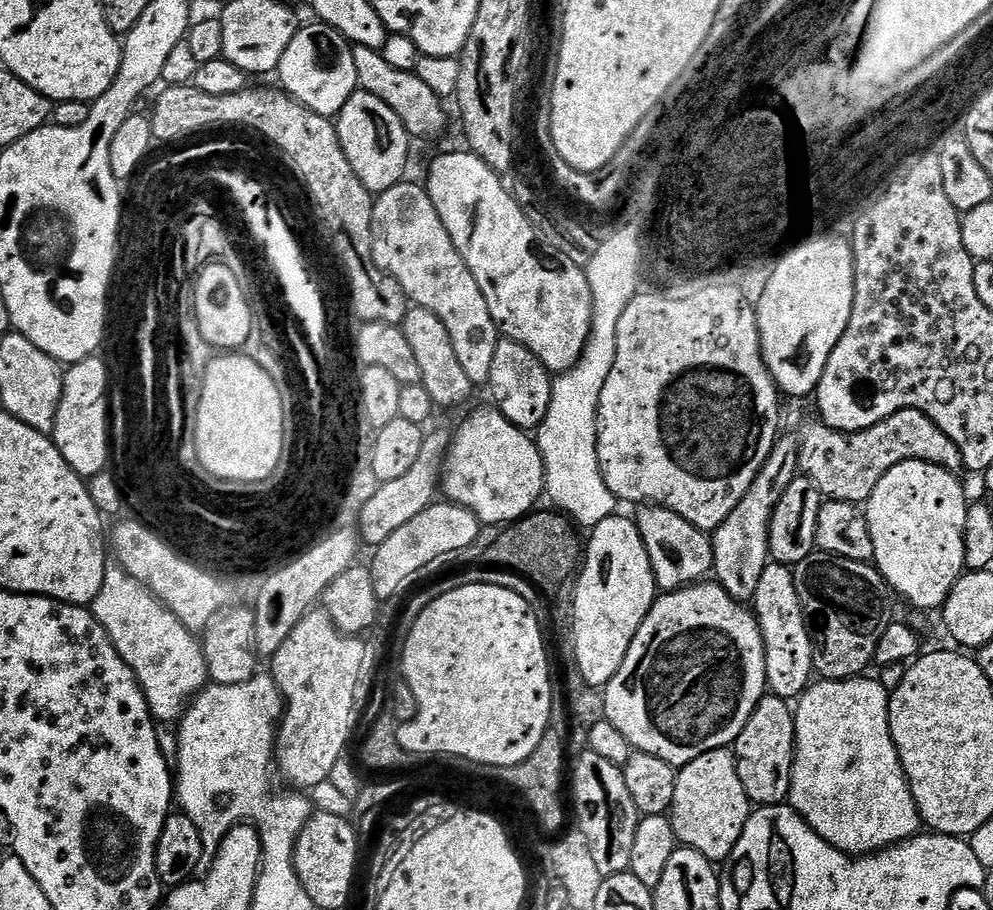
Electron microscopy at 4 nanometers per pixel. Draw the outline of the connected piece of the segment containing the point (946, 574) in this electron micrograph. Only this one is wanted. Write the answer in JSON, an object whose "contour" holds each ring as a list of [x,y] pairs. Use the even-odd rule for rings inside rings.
{"contour":[[[907,460],[888,471],[878,482],[878,486],[874,486],[874,494],[870,494],[868,499],[866,515],[870,538],[874,542],[872,560],[883,574],[889,589],[895,595],[897,592],[898,595],[905,596],[913,604],[913,609],[943,609],[950,590],[954,590],[958,578],[966,571],[964,531],[970,497],[964,493],[960,479],[957,473],[947,472],[942,466],[921,460]]]}

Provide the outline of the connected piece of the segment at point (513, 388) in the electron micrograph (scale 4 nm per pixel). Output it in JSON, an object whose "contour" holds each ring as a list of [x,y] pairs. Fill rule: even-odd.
{"contour":[[[502,338],[496,343],[486,388],[492,391],[491,403],[511,424],[525,430],[536,430],[550,408],[553,377],[547,366],[530,350],[526,350],[526,346]]]}

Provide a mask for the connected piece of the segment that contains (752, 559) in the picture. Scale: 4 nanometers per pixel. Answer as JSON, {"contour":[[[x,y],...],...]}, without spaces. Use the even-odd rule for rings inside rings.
{"contour":[[[781,435],[772,448],[772,453],[766,458],[762,470],[754,478],[750,490],[746,490],[738,506],[730,510],[730,518],[726,518],[726,522],[722,522],[722,526],[718,526],[716,531],[711,533],[710,539],[714,550],[712,566],[715,579],[735,600],[752,602],[756,599],[762,570],[766,570],[770,562],[768,527],[772,521],[772,514],[782,494],[798,475],[797,447],[798,440],[795,435]]]}

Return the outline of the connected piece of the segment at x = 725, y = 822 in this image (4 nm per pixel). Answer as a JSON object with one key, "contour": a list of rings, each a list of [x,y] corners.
{"contour":[[[728,748],[710,750],[677,771],[670,819],[683,847],[698,850],[698,854],[713,862],[727,860],[734,846],[738,846],[738,838],[742,838],[753,811],[752,801],[742,790],[742,778],[738,778],[736,757]]]}

